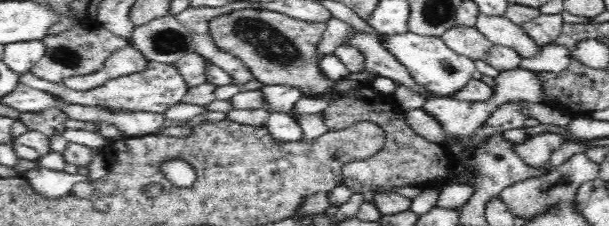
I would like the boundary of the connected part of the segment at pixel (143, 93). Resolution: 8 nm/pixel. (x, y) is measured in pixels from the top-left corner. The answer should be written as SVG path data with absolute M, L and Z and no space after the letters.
M149 61L145 71L115 78L92 90L70 90L63 83L42 80L40 77L34 76L31 72L23 74L19 78L19 81L31 89L43 90L51 95L55 95L57 99L61 99L67 105L81 104L89 108L95 106L101 107L101 109L108 108L108 110L124 110L125 112L164 113L171 106L182 103L184 96L189 90L187 83L183 81L183 77L177 71L175 64L162 64L156 61Z

